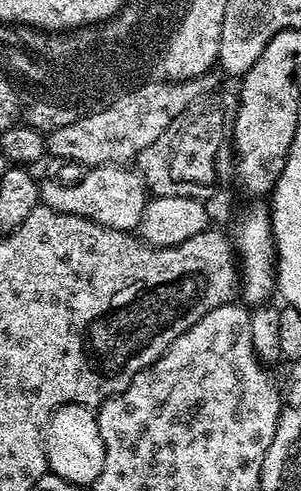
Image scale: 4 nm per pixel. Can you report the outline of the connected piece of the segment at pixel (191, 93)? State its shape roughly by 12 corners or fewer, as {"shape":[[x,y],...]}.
{"shape":[[205,76],[143,81],[45,135],[49,157],[85,168],[133,163]]}

